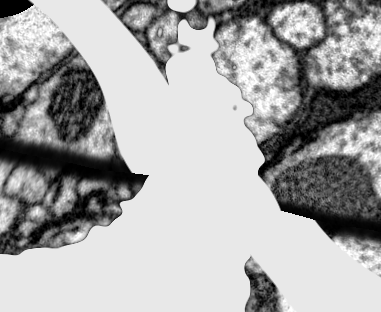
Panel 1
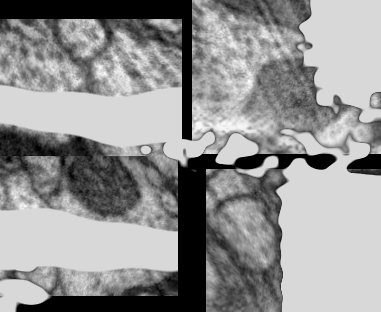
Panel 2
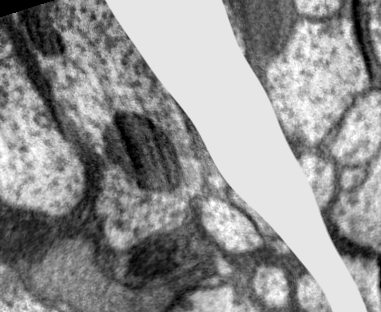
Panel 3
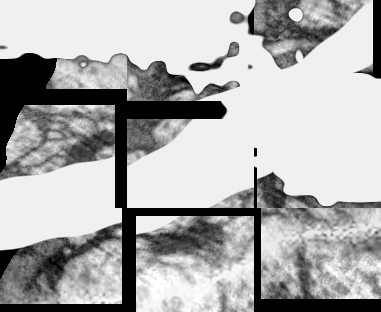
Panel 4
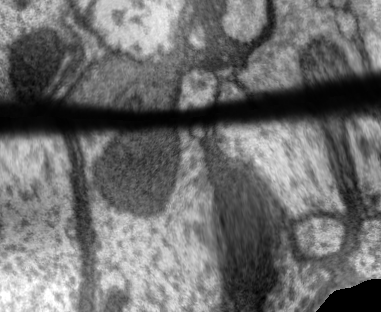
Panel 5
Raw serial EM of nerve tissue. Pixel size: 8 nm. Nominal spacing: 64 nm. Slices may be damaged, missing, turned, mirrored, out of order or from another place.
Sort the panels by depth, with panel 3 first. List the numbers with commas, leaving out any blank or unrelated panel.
3, 5, 2, 1, 4

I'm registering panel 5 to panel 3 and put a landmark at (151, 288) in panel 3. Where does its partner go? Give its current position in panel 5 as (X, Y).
(123, 84)

